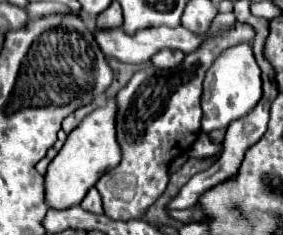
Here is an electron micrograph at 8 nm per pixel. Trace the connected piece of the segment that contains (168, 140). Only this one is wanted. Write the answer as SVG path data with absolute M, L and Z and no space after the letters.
M236 21L234 27L208 37L196 51L188 53L182 65L174 69L142 69L116 95L116 127L124 159L118 167L104 173L96 183L98 191L102 191L104 213L110 219L138 219L164 193L170 179L166 175L166 167L170 167L170 163L178 155L184 155L190 149L190 145L198 139L202 119L200 95L206 71L226 47L232 47L234 43L242 41L252 41L254 33L256 31L248 23Z

